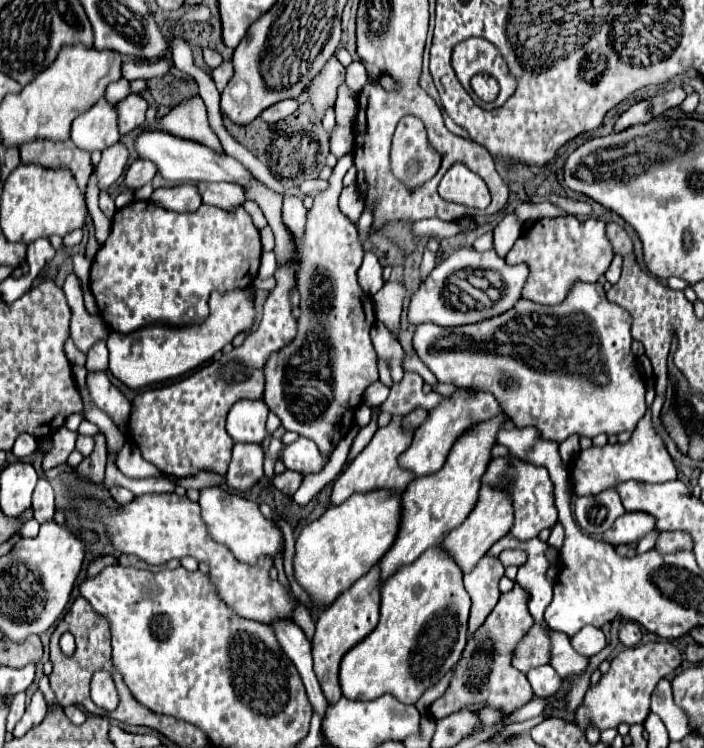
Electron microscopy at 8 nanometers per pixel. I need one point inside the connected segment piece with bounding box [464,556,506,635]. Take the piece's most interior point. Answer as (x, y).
(482, 583)

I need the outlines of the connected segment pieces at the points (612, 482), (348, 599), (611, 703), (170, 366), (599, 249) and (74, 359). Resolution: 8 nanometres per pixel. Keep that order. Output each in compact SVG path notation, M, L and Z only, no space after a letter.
M650 410L644 414L644 418L638 422L636 430L632 432L632 438L626 444L606 444L602 448L592 446L588 450L582 450L574 462L570 464L570 482L572 482L572 492L576 496L586 496L586 494L600 494L608 488L614 488L622 482L628 480L638 480L638 482L650 482L650 484L660 484L660 482L670 482L676 480L676 466L672 456L668 454L662 438L652 426L652 414Z
M374 564L368 574L356 580L348 590L344 590L330 606L326 606L320 612L312 642L312 656L316 678L322 684L322 692L329 703L338 701L342 696L339 682L342 656L376 628L378 610L380 610L380 566Z
M646 642L622 650L612 660L610 672L604 674L596 686L588 688L582 706L576 710L578 726L584 730L588 724L594 724L598 726L598 730L606 730L616 728L620 722L626 722L630 726L644 724L644 720L650 714L650 696L654 688L662 678L672 674L682 662L684 656L670 642Z
M248 288L232 290L232 292L212 292L210 296L210 316L200 326L184 326L180 330L170 326L146 326L132 334L116 334L108 336L108 370L114 378L118 378L130 390L138 390L150 384L160 384L166 380L180 378L194 368L208 362L216 352L220 352L226 344L230 344L240 332L250 332L256 320L254 296Z
M564 216L542 218L534 222L528 232L516 240L514 248L506 254L504 260L510 266L526 264L530 270L530 276L522 288L522 298L546 306L556 306L564 302L576 282L598 282L598 278L608 270L612 258L614 252L610 240L606 238L606 222L596 218L580 222L574 216Z
M68 338L65 342L64 350L66 357L71 364L85 367L86 354L77 349L71 338Z

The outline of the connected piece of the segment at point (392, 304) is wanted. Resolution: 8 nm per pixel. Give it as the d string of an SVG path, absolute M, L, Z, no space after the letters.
M403 281L387 282L372 296L376 320L398 332L403 311L405 286Z

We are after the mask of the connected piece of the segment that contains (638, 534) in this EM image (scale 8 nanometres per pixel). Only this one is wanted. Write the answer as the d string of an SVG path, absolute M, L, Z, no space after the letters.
M624 514L616 518L614 526L610 528L610 538L602 536L602 542L610 546L620 546L620 544L636 544L644 534L654 532L654 522L648 518L648 514Z

